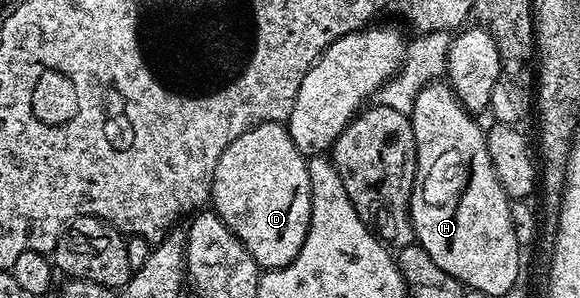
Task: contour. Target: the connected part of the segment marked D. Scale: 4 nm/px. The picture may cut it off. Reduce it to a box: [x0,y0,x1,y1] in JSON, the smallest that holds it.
[210,122,310,268]

